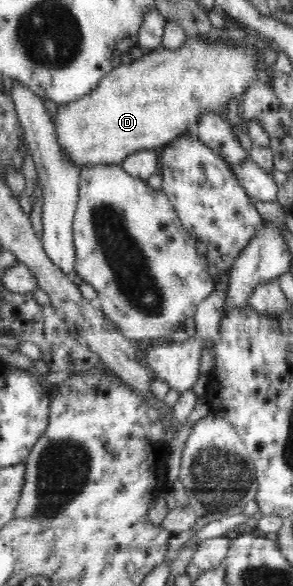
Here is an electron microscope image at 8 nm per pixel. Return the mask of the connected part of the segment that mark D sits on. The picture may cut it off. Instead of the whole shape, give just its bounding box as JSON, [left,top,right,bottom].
[51,32,268,166]

